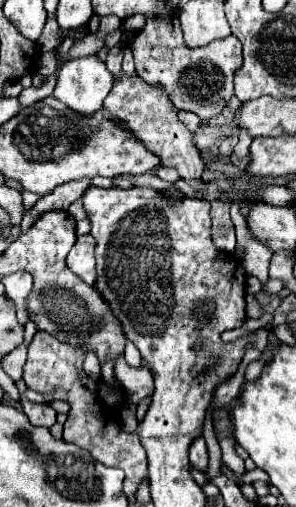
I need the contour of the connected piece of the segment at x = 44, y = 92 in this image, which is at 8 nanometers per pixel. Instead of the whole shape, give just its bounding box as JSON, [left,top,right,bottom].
[19,75,55,107]

